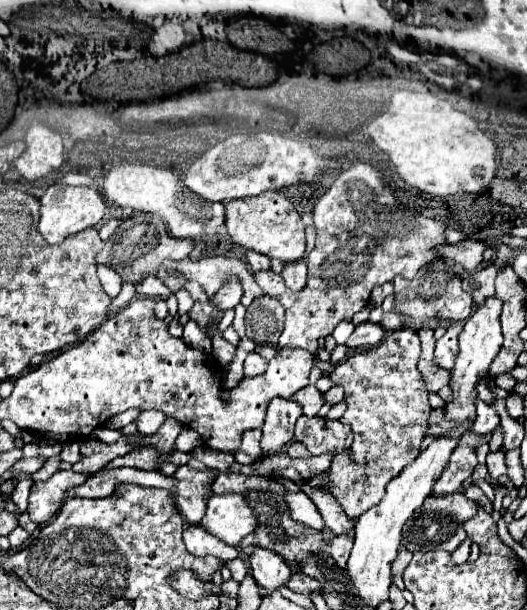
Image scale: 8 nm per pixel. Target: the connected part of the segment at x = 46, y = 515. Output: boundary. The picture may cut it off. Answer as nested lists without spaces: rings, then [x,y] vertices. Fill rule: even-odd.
[[[60,469],[46,481],[36,481],[30,491],[26,513],[34,523],[48,523],[62,507],[62,495],[68,487],[76,487],[88,479],[86,473],[74,473],[72,469]]]

